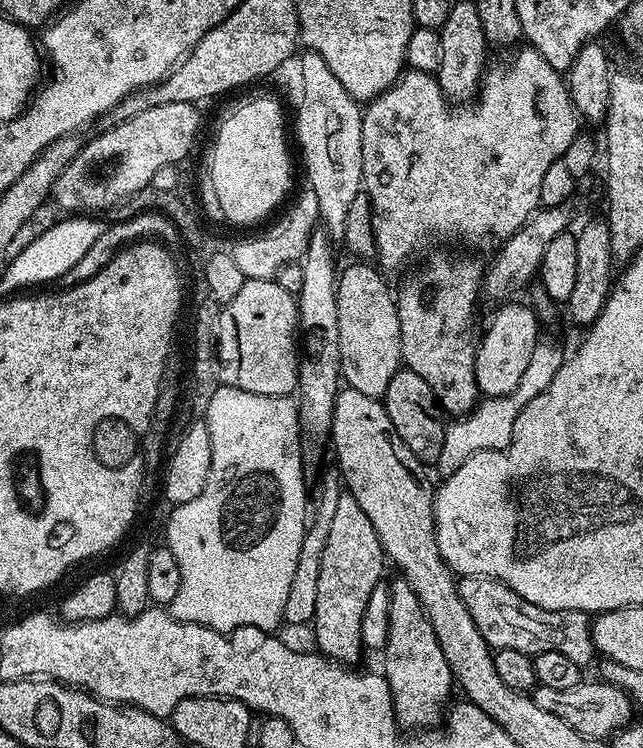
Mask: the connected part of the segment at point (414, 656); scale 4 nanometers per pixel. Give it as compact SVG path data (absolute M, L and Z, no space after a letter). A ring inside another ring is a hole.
M396 578L388 584L388 589L390 634L388 645L382 650L382 675L392 691L397 725L404 730L427 730L445 715L453 699L454 677L450 662L446 662L446 654L442 654L442 646L438 646L438 634L434 634L434 626L430 626L430 618L426 618L426 610L422 610L422 602L418 602L418 594L414 594L410 582Z

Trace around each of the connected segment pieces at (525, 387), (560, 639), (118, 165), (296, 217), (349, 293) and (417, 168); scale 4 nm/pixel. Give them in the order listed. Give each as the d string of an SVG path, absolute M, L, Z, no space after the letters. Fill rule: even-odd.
M547 338L537 340L534 354L530 357L530 363L526 366L525 372L522 373L518 386L514 386L514 390L510 390L510 394L481 399L471 412L453 419L447 425L442 452L434 465L435 471L440 471L441 477L449 476L454 474L454 470L458 470L458 466L462 466L462 462L466 462L466 458L470 458L482 450L507 446L512 440L514 422L518 422L518 414L522 414L526 402L538 398L538 394L542 394L542 390L546 390L546 386L550 386L550 382L554 382L554 374L558 374L558 370L564 365L565 359L566 352L563 352L554 341L547 340Z
M461 576L456 585L462 602L466 602L466 610L470 610L470 618L474 618L474 626L478 626L482 638L486 638L488 647L493 650L513 648L522 650L530 657L546 650L558 650L558 654L566 654L566 658L571 658L581 666L587 666L592 656L597 655L592 641L589 613L578 610L542 610L542 606L526 602L502 582L485 576Z
M166 102L166 106L154 106L150 110L142 110L142 114L134 114L121 124L112 128L104 128L101 136L81 147L79 154L69 162L66 170L54 182L51 199L64 214L102 214L111 208L119 206L123 200L131 198L135 192L140 192L151 185L154 174L162 170L162 166L179 165L180 160L188 156L188 151L196 144L196 131L200 128L201 109L186 102Z
M309 186L302 188L296 196L296 201L283 209L284 216L277 215L267 225L269 228L265 232L260 232L257 236L248 236L245 240L238 241L236 245L231 245L234 263L242 269L245 280L271 280L278 274L278 270L282 270L282 266L303 260L312 233L317 231L320 216L314 190Z
M352 262L348 269L339 273L336 282L336 305L338 306L338 347L341 350L342 358L340 359L340 374L343 383L347 387L358 390L358 394L366 394L367 396L375 396L383 398L386 394L386 388L390 384L390 380L394 378L394 374L402 367L400 355L402 354L402 338L400 337L400 327L398 326L398 310L396 309L396 297L393 289L388 289L388 284L383 280L381 269L372 262Z
M524 46L521 52L512 56L509 64L489 67L484 73L480 91L475 100L467 106L453 106L444 99L444 91L440 88L439 79L430 72L414 72L405 70L381 96L376 97L363 109L362 124L362 166L364 167L363 191L366 193L372 207L372 229L376 243L375 259L381 269L400 268L416 252L420 252L436 244L444 244L454 240L476 242L487 235L496 236L498 240L505 240L521 228L532 218L540 204L540 188L542 177L554 160L561 159L570 142L578 135L578 117L576 108L568 93L565 77L538 54L531 46Z

